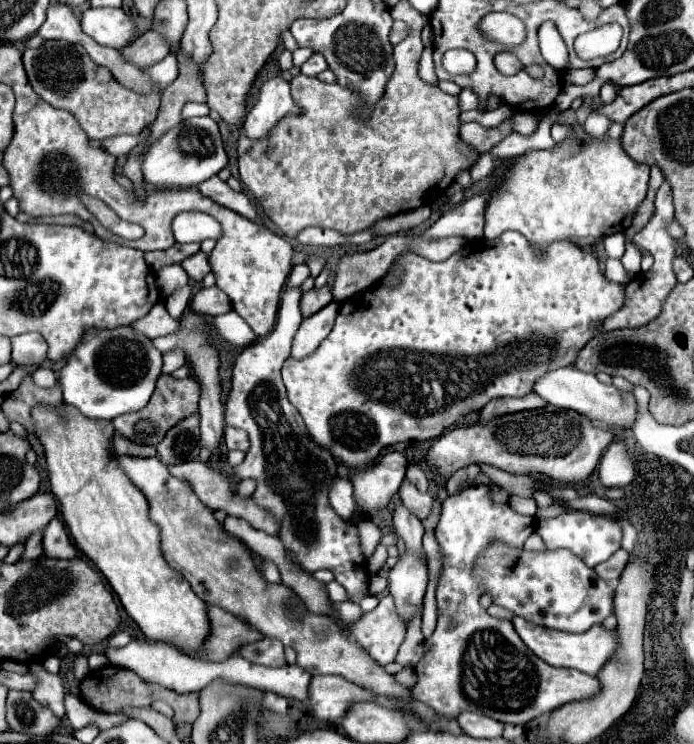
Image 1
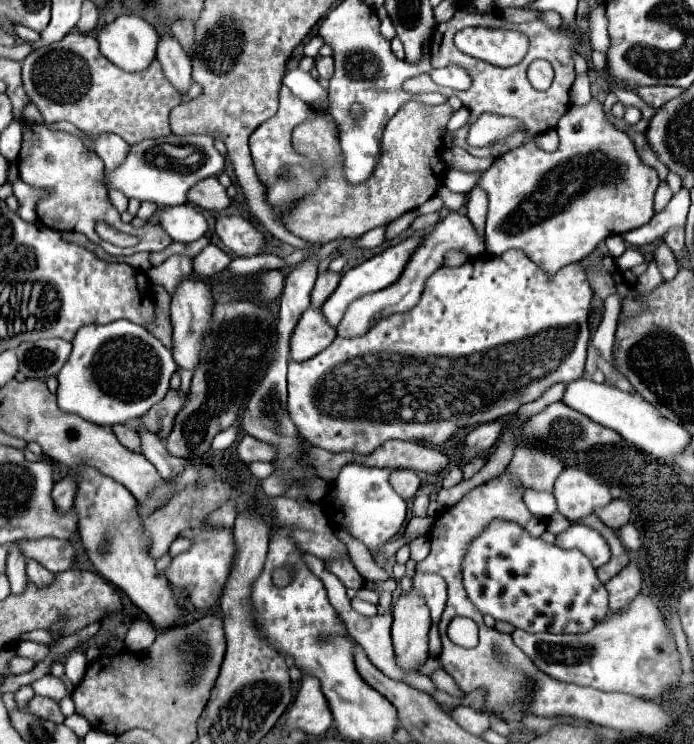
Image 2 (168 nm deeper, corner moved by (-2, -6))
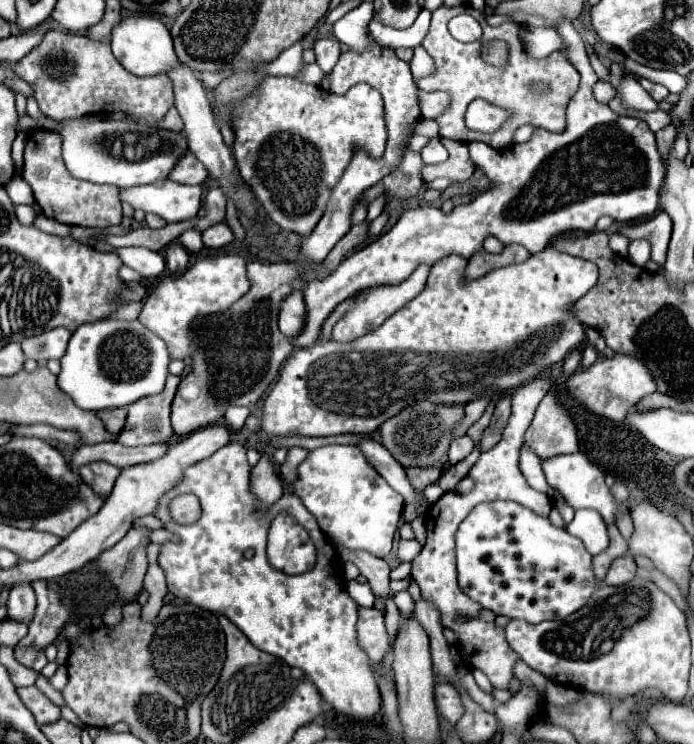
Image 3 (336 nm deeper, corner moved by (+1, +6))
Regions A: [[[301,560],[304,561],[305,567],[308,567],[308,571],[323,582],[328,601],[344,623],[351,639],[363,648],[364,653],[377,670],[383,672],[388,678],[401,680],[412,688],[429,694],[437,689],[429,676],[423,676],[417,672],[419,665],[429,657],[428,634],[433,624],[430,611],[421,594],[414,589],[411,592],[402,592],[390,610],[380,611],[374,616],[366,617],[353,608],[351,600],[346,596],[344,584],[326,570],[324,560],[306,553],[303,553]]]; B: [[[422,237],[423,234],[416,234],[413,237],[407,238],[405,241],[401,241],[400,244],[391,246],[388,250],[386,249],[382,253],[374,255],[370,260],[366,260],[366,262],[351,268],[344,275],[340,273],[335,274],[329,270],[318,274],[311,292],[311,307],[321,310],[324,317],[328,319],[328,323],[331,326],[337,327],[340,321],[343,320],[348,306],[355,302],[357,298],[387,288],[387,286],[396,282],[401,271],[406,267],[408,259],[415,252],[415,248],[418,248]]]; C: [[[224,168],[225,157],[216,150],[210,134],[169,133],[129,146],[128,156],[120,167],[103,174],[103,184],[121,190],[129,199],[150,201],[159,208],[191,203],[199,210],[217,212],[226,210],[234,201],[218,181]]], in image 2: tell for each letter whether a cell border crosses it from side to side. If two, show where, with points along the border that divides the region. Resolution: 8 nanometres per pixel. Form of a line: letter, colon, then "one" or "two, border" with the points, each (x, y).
A: two, border (390, 610), (392, 616), (390, 634), (396, 661), (403, 667), (416, 670)
B: two, border (341, 275), (339, 282), (322, 304), (321, 309)
C: two, border (217, 177), (212, 175), (197, 182), (187, 192), (188, 202)

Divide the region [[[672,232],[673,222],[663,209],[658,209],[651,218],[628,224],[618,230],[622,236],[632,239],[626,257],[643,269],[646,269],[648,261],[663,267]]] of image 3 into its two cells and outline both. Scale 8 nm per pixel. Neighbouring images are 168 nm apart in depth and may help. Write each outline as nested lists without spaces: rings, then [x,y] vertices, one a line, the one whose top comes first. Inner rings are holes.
[[[663,209],[646,220],[628,224],[619,228],[618,233],[629,239],[647,239],[651,243],[651,259],[654,264],[663,267],[666,262],[668,244],[673,232],[671,217]]]
[[[632,239],[626,256],[635,266],[646,269],[646,263],[651,259],[651,243],[647,239]]]

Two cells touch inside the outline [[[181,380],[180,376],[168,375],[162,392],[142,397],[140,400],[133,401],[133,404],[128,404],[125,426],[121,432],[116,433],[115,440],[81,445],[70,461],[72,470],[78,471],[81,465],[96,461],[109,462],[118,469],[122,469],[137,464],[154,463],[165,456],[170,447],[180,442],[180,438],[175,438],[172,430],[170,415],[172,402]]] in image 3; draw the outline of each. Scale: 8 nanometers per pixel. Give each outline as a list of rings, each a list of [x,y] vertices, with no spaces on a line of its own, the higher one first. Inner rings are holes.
[[[168,375],[162,392],[142,397],[126,406],[125,426],[115,441],[135,447],[161,444],[175,438],[170,420],[171,406],[182,377]]]
[[[172,438],[161,444],[128,447],[119,444],[117,441],[101,442],[95,444],[84,444],[74,452],[70,461],[73,471],[78,471],[81,465],[90,462],[104,461],[113,464],[118,469],[132,467],[137,464],[154,463],[162,456],[165,456],[180,438]]]

